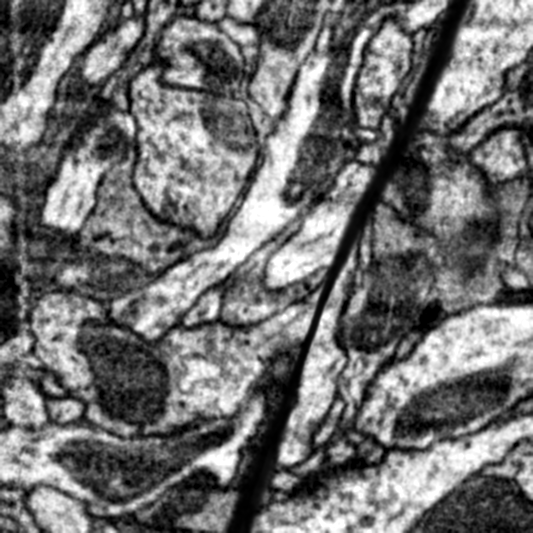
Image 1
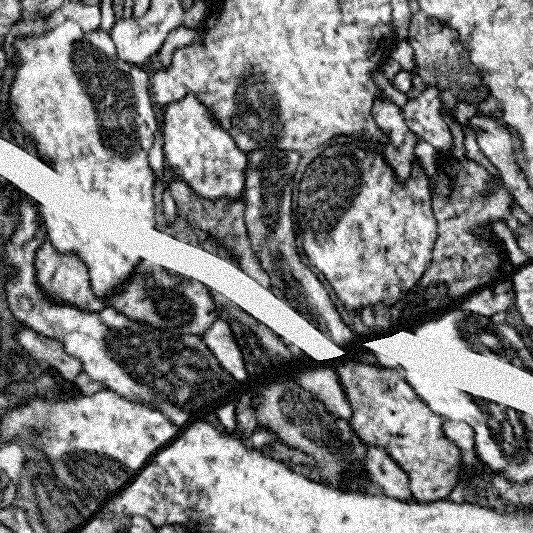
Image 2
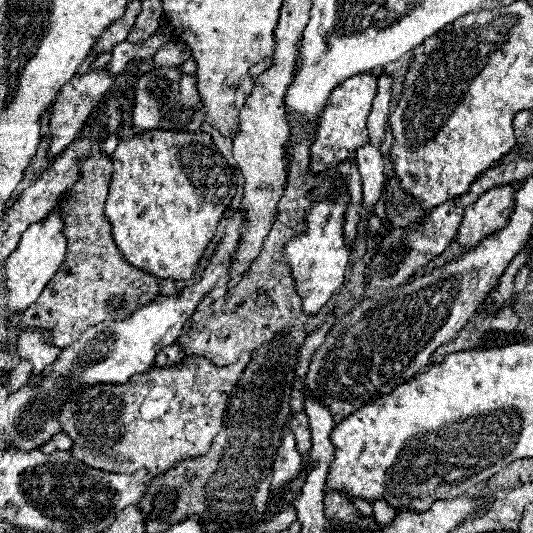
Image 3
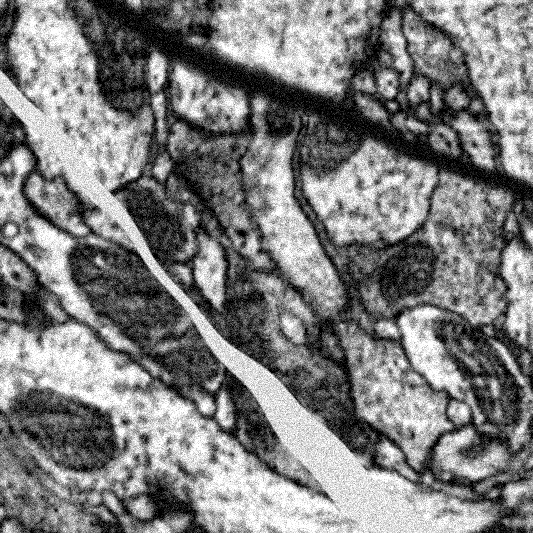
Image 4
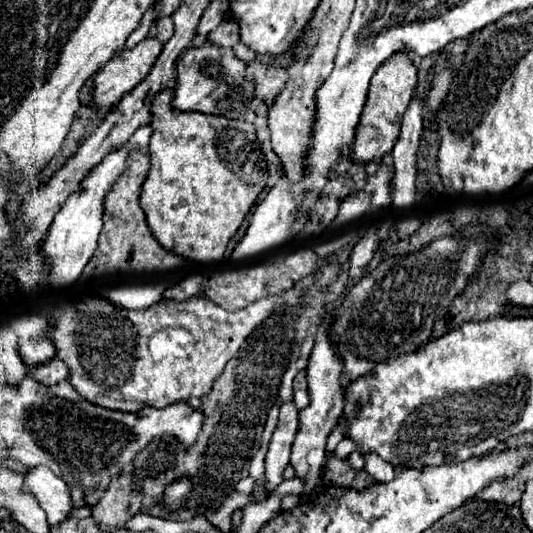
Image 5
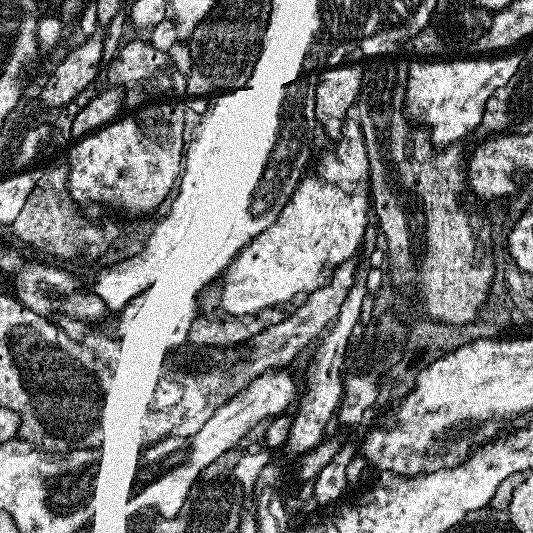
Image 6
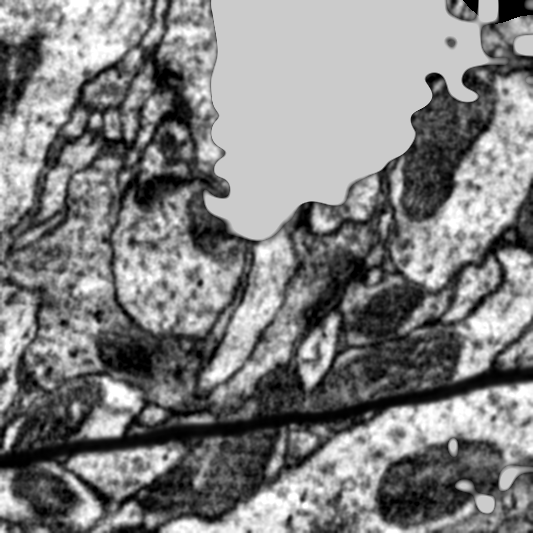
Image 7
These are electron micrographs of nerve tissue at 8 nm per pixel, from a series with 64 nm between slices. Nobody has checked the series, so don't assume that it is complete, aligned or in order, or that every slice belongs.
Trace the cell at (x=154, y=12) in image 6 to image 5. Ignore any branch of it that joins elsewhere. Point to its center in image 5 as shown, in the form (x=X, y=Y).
(x=218, y=8)

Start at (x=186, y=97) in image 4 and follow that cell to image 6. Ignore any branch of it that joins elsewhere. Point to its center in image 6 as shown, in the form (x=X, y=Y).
(x=341, y=81)

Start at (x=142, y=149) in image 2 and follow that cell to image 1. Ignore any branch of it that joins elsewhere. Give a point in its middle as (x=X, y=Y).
(x=479, y=26)

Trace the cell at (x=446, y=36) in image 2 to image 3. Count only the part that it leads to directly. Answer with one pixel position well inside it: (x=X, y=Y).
(x=119, y=32)

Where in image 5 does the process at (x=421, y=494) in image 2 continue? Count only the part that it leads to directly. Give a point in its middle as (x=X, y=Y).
(x=116, y=358)

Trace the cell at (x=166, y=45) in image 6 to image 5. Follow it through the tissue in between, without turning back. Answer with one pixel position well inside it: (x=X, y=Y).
(x=228, y=35)

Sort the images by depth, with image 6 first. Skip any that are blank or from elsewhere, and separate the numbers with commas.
6, 1, 5, 3, 7, 4, 2

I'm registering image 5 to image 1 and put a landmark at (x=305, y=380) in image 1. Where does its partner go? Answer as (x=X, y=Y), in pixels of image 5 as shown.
(x=310, y=379)

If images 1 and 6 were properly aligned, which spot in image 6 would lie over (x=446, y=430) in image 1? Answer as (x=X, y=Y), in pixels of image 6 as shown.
(x=437, y=465)

